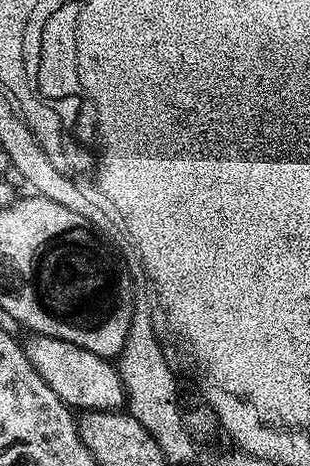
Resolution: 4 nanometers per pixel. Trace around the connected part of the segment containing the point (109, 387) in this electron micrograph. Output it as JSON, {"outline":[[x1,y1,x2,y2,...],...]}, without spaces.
{"outline":[[35,334,28,340,24,349,29,362,36,372,40,372,44,384,48,384,48,388,52,388,67,406,78,412,123,409,126,389,118,375,118,367,111,359,96,356,96,352,80,348,80,344,68,344,68,340,56,340,52,336]]}

